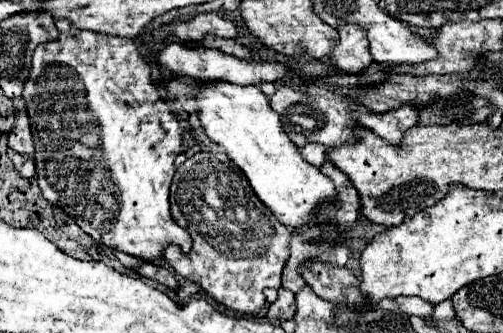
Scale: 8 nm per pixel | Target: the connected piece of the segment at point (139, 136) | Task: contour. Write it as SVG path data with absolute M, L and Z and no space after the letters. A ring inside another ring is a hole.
M100 37L96 41L50 41L46 45L38 45L32 57L32 69L30 69L30 81L24 87L22 97L26 99L26 111L32 125L34 135L34 159L36 159L36 179L42 189L42 195L62 211L66 211L78 227L82 227L98 245L128 253L132 257L160 263L164 259L164 251L168 245L178 245L184 255L192 249L190 235L174 223L170 215L170 203L168 203L168 187L174 175L174 159L182 151L182 129L178 123L178 117L170 111L166 101L162 99L160 91L154 87L150 79L150 65L148 61L138 53L136 45L128 37Z

